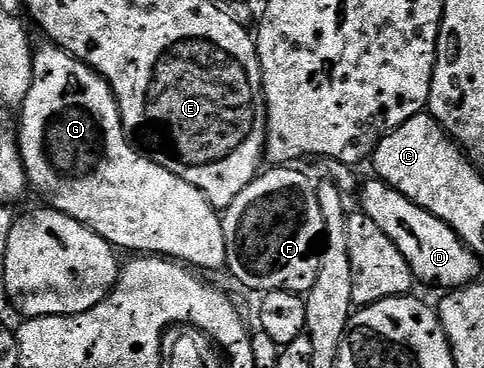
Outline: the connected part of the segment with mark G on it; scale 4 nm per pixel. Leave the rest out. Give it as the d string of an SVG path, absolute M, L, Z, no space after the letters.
M55 46L47 47L42 49L41 52L39 49L35 53L32 85L26 94L22 107L19 109L19 112L21 111L20 120L18 116L20 156L24 159L24 169L28 174L28 181L31 187L33 189L37 188L44 195L43 203L55 210L55 212L66 214L70 218L77 220L78 223L92 229L117 250L129 248L132 254L151 254L171 258L177 262L183 262L196 270L205 268L208 272L216 272L219 268L223 269L227 265L228 259L226 258L226 238L224 237L224 221L221 213L205 198L202 190L190 186L190 182L182 182L182 178L178 178L178 174L170 174L170 170L155 164L135 144L129 141L128 135L126 135L122 126L120 107L116 101L116 95L112 92L107 80L101 78L93 68L86 66L78 58L74 58L71 54L64 51L64 49Z

